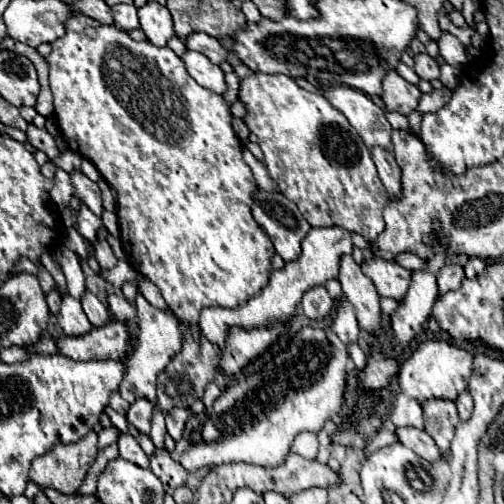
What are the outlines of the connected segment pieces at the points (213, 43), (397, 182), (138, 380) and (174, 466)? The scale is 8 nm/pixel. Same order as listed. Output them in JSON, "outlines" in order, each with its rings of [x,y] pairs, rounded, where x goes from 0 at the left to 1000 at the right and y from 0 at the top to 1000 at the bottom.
{"outlines":[[[[377,65],[369,77],[365,77],[369,93],[373,97],[385,97],[385,101],[397,101],[405,105],[421,125],[437,129],[440,121],[448,121],[448,97],[440,93],[440,85],[421,73],[421,69],[409,69],[409,65]]],[[[738,296],[738,312],[742,312],[742,323],[746,323],[746,335],[750,335],[750,347],[770,379],[770,387],[778,395],[794,395],[798,391],[798,335],[790,331],[782,308],[766,296]]],[[[274,577],[270,585],[270,609],[274,609],[274,629],[278,629],[278,641],[274,641],[274,692],[266,692],[266,700],[246,716],[246,752],[238,760],[238,772],[234,780],[254,796],[254,800],[266,800],[270,792],[278,788],[294,788],[298,796],[310,792],[310,740],[325,736],[325,724],[333,724],[333,716],[357,700],[361,692],[361,657],[353,653],[353,637],[302,609],[286,589],[282,581]]],[[[310,891],[310,899],[298,907],[298,931],[321,954],[325,974],[337,978],[337,982],[345,978],[349,966],[365,962],[369,950],[373,950],[373,935],[353,915],[345,915],[333,903],[333,895]]]]}

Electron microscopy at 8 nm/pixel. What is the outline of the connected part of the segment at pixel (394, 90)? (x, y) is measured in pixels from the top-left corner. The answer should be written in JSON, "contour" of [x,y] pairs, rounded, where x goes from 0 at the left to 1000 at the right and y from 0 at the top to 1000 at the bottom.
{"contour":[[[774,141],[762,161],[762,188],[758,200],[766,208],[770,220],[790,220],[798,228],[813,228],[825,212],[829,212],[829,196],[833,196],[833,177],[817,165],[810,165],[806,157],[798,157],[786,141]]]}

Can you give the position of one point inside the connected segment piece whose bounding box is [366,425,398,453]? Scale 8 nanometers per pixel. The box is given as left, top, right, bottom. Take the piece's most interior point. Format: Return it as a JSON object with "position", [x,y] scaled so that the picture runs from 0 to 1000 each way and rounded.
{"position":[768,865]}

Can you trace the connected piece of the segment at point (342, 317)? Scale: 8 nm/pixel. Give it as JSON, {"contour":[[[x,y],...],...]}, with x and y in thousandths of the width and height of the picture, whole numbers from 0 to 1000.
{"contour":[[[679,593],[679,597],[675,597],[671,617],[667,617],[667,629],[663,629],[663,637],[659,637],[659,657],[663,657],[687,685],[710,677],[714,649],[710,649],[710,637],[706,637],[702,609],[694,605],[690,593]]]}

